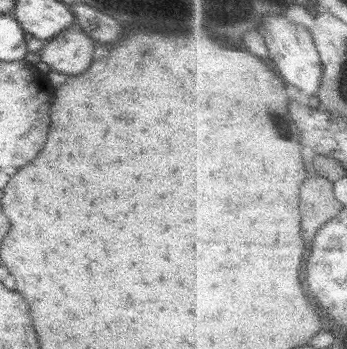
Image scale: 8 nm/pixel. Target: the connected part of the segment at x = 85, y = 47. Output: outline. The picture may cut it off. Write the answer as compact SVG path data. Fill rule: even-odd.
M75 23L49 39L38 52L40 60L68 77L83 74L93 62L92 39Z

